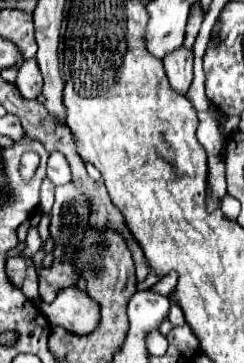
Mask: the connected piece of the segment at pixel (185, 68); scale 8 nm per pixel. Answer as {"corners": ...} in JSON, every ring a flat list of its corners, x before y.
{"corners":[[179,48,173,54,165,56,163,64,171,88,185,96,193,80,193,52,187,48]]}

